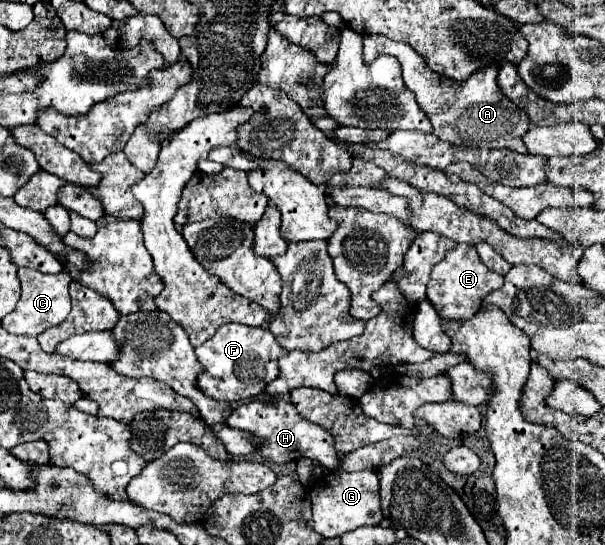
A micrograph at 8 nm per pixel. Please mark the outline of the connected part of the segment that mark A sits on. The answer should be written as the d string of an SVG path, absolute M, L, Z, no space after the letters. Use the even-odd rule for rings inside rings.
M366 35L362 57L364 61L374 61L380 55L394 55L402 65L402 77L406 87L416 95L420 109L428 115L434 127L434 135L442 141L448 141L458 147L486 147L486 149L512 149L518 153L528 153L522 141L522 135L530 129L530 121L526 113L514 105L498 87L498 67L484 67L472 73L464 81L454 81L442 75L436 75L428 69L424 59L414 53L414 49L406 43L392 41L380 35ZM522 121L522 129L520 129Z

